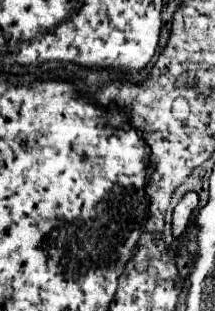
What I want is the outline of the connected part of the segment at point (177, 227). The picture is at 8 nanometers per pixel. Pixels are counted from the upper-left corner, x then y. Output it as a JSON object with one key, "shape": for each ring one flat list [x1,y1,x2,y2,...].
{"shape":[[187,192,179,204,173,210,173,236,183,236,183,232,187,230,187,224,191,220,193,210,199,204,199,196,195,192]]}

